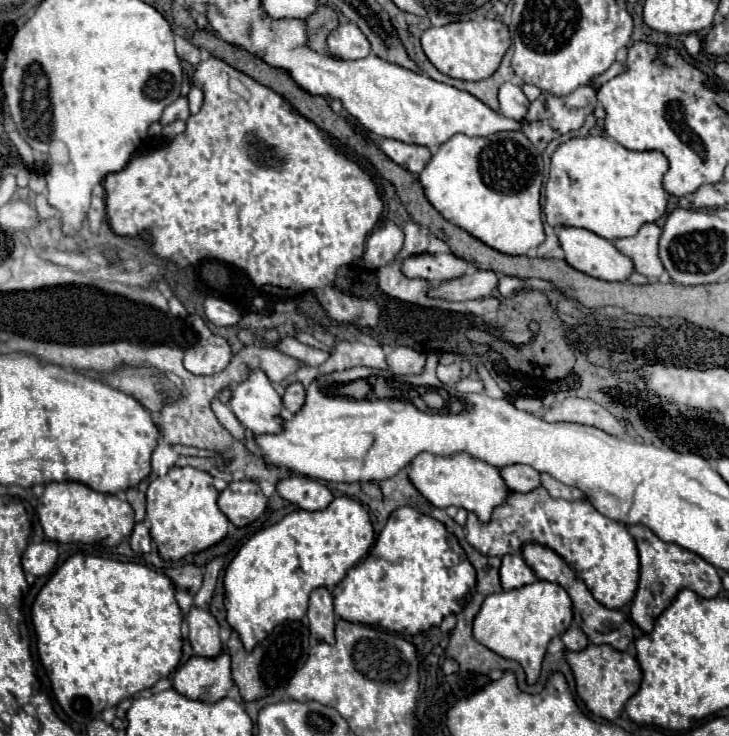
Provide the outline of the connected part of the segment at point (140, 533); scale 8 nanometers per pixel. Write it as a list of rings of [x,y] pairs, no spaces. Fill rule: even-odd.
[[[142,522],[142,524],[136,524],[134,526],[134,532],[130,536],[130,546],[136,554],[146,554],[150,552],[150,544],[152,544],[152,538],[150,538],[150,532],[148,532],[148,526]]]

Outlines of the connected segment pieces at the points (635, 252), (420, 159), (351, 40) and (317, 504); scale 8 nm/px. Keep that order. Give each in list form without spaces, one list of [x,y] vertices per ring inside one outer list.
[[[644,224],[638,234],[620,238],[616,240],[616,248],[630,256],[634,260],[636,272],[648,276],[648,278],[658,278],[664,268],[662,260],[658,256],[658,240],[662,236],[662,228],[658,224]]]
[[[382,140],[380,148],[390,160],[394,160],[402,168],[410,170],[412,174],[420,174],[422,168],[426,168],[426,164],[432,156],[430,150],[424,148],[424,146],[404,144],[404,142],[398,142],[398,140]]]
[[[346,22],[328,34],[326,54],[338,60],[358,60],[370,54],[370,44],[356,24]]]
[[[306,476],[282,478],[282,480],[278,480],[276,490],[284,500],[288,500],[304,510],[322,510],[334,498],[332,492],[324,484],[320,484],[312,478],[306,478]]]

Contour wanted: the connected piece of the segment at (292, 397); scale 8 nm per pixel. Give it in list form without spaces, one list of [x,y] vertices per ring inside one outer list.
[[[294,382],[290,386],[286,386],[286,394],[282,396],[284,400],[284,408],[294,414],[298,412],[298,408],[302,408],[302,404],[306,402],[306,388],[300,382]]]

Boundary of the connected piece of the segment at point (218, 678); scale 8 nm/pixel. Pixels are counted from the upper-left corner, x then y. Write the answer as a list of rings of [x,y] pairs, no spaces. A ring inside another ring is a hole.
[[[226,650],[214,658],[190,656],[174,674],[174,690],[192,700],[222,700],[232,686],[232,666]]]

